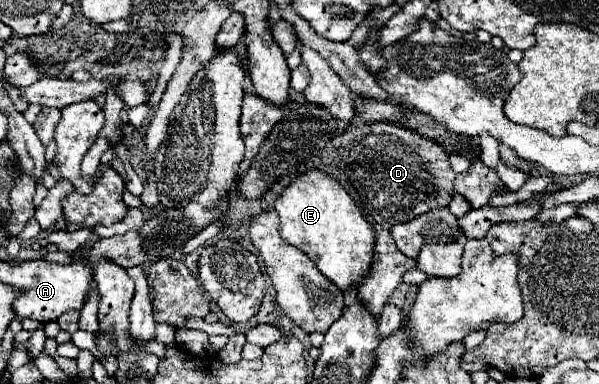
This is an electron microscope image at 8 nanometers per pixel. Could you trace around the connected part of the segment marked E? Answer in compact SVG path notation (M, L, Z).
M319 168L301 172L275 200L281 218L279 234L295 248L303 250L317 268L341 290L361 284L375 260L375 230L363 218L347 190Z

